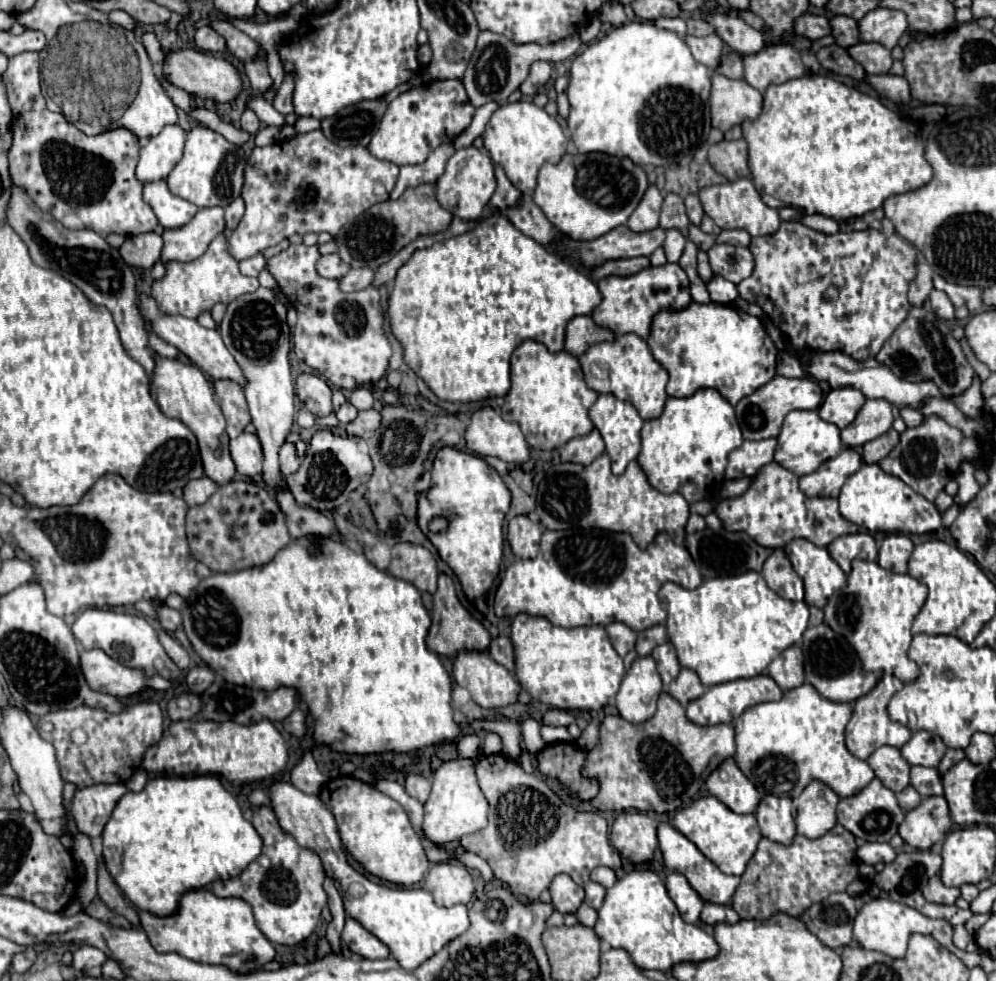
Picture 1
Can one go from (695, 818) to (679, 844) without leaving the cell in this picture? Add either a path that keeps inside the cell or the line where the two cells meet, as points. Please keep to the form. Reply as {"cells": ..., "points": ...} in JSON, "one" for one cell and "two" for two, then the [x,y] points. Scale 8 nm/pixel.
{"cells":"two","points":[[669,820],[673,827],[681,831],[689,841],[695,843],[697,849],[707,859],[715,863],[723,873],[740,876]]}

